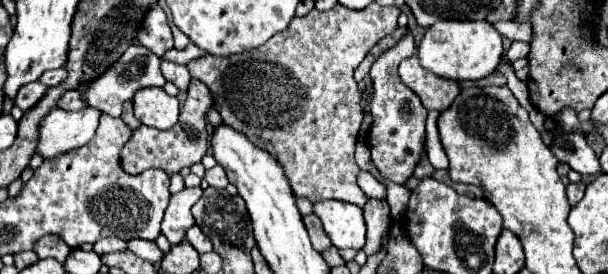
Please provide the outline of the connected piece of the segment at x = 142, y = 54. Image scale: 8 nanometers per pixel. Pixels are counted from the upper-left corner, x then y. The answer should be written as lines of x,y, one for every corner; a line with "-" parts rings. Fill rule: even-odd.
132,45
124,51
120,61
116,61
116,65
110,65
110,69
104,75
92,79
90,83
78,85
78,93
84,93
84,101
88,101
88,107
100,109
102,113
108,113
112,117
120,117
122,105
130,101
138,89
154,87
154,85
164,87
164,83
166,79
160,73
160,59
152,55
148,49
142,49
140,45

